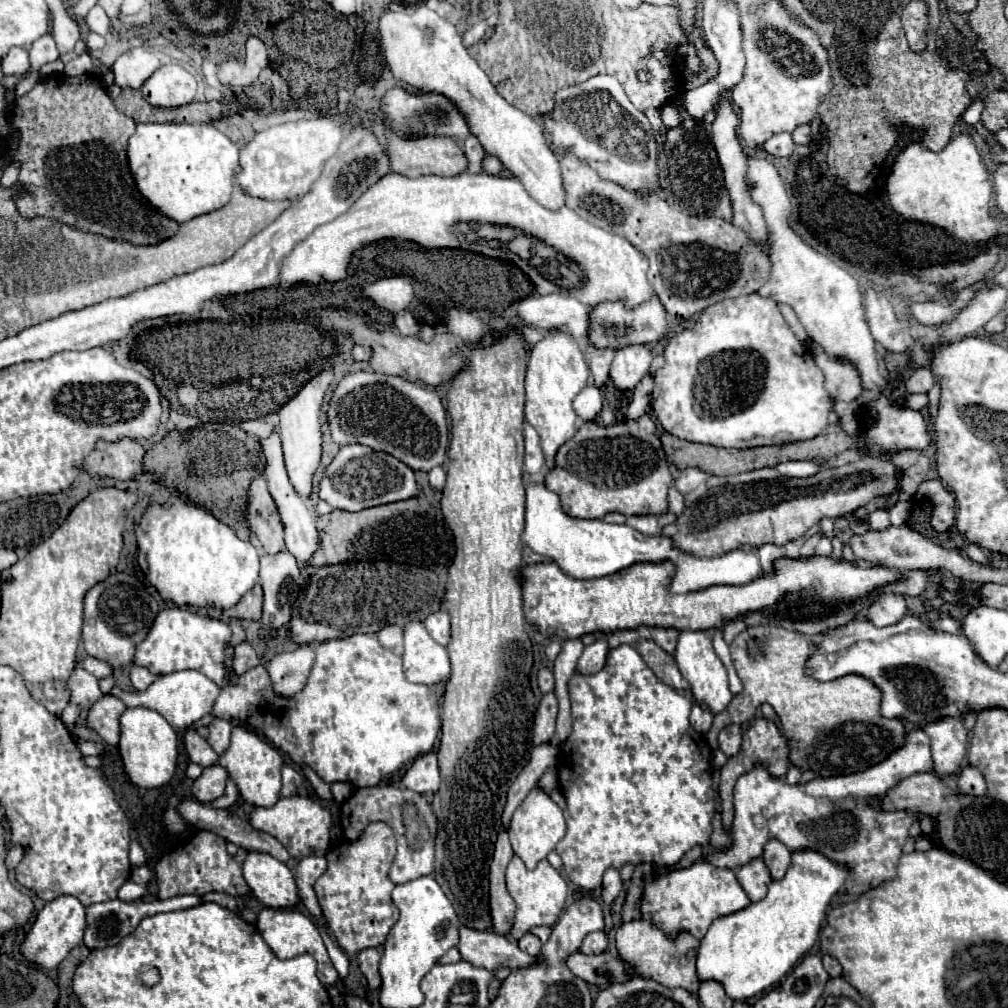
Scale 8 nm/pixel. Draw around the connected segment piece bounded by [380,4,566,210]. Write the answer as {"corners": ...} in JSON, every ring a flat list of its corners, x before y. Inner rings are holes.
{"corners":[[418,4,414,16,384,12,380,18,380,34,386,62,398,82,422,92,438,92,446,96,458,108,484,150,496,156,514,174,514,178,524,184,534,200,550,210,566,206,562,170,556,156,546,146,542,124,508,104,498,94,486,72,462,46,454,24,428,10,424,4]]}

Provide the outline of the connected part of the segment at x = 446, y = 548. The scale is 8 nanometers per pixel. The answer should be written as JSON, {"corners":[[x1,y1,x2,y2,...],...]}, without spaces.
{"corners":[[418,472,416,476,420,496,366,508,362,512,332,510,330,514,318,516,316,528,320,532,320,546,310,558,310,566,320,568,348,560,388,560,422,566,444,576,454,560,454,538,442,516,442,494,428,484,428,476,424,472]]}

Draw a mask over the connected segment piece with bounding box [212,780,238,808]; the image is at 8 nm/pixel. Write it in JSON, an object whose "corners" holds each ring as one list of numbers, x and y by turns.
{"corners":[[228,780,226,792,224,792,218,800,214,800,212,806,214,806,214,808,228,808,228,806,232,806,236,800,238,800,238,788,236,788,236,784,234,784,232,780]]}

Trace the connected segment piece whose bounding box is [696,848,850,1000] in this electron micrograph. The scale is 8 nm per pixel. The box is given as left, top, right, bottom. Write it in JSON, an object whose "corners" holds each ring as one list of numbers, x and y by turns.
{"corners":[[806,848,794,850,792,864,786,876,782,880,772,880,768,888,768,896,764,900,754,902,748,908,738,910,734,914,716,918,712,922,698,950,698,960,696,960,698,978,718,980,732,1000,752,998,764,992,766,988,778,984,792,970,792,966,800,960,800,956,804,956,818,940,822,922,826,920,826,914,828,914,828,906,832,898,838,894,838,890,844,886,848,876,850,876,850,866,846,864,838,864,816,850,806,850]]}

